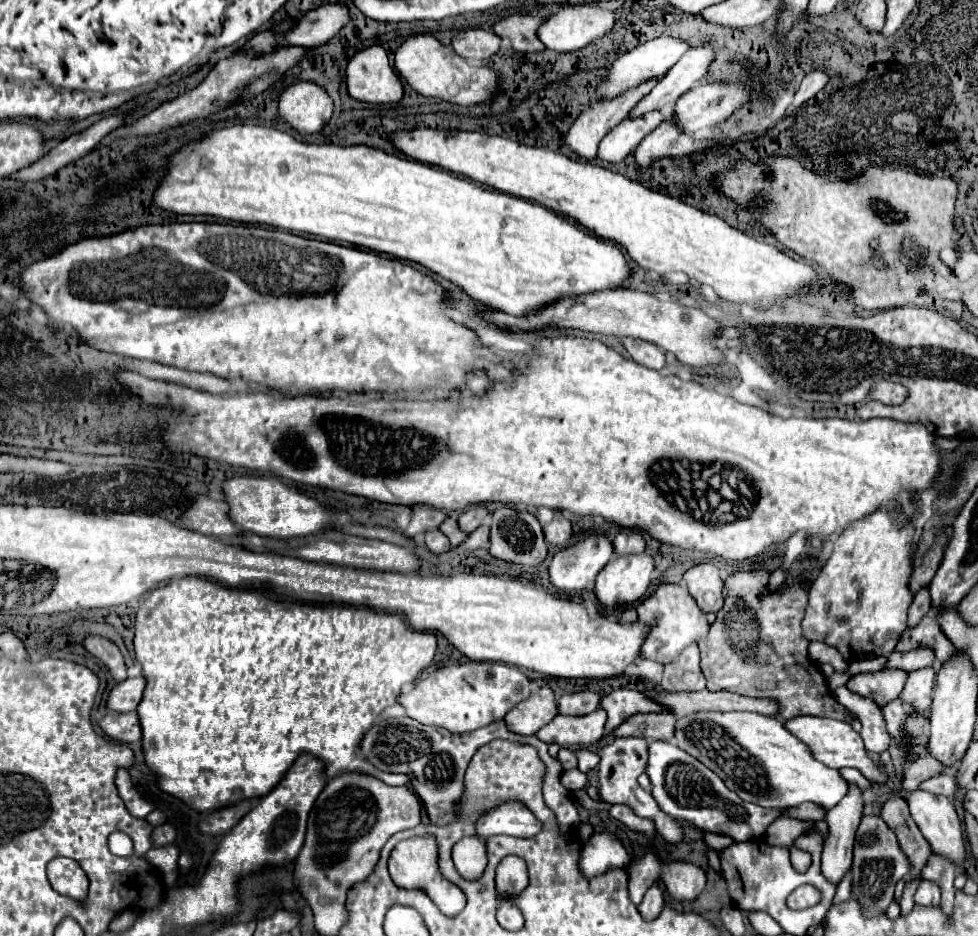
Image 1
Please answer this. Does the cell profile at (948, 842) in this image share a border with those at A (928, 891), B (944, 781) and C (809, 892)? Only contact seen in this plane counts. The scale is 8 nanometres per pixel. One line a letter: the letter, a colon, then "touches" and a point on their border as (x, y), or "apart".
A: apart
B: touches (935, 793)
C: apart

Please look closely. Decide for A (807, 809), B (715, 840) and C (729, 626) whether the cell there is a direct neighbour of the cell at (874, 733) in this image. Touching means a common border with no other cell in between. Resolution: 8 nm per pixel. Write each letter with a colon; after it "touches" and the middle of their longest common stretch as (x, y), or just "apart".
A: apart
B: apart
C: touches (841, 705)

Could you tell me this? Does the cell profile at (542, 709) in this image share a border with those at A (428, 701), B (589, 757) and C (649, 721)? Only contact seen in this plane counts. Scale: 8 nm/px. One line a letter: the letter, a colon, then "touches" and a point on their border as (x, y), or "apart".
A: touches (517, 703)
B: apart
C: apart

